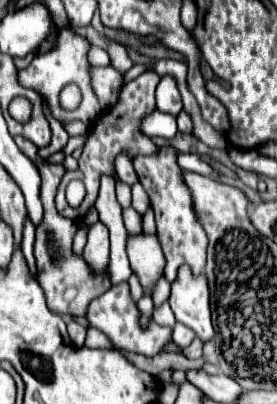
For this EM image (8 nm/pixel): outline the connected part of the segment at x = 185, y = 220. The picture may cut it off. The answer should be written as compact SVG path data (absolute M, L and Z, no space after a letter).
M161 147L157 155L137 157L133 161L133 167L139 177L139 183L145 185L151 207L155 211L157 237L161 241L161 247L163 247L163 253L167 259L165 279L169 283L173 283L173 279L177 279L177 271L181 265L189 265L193 275L201 275L205 269L207 235L205 235L201 223L197 221L197 215L193 211L191 193L181 179L181 167L177 165L177 151L171 147Z

